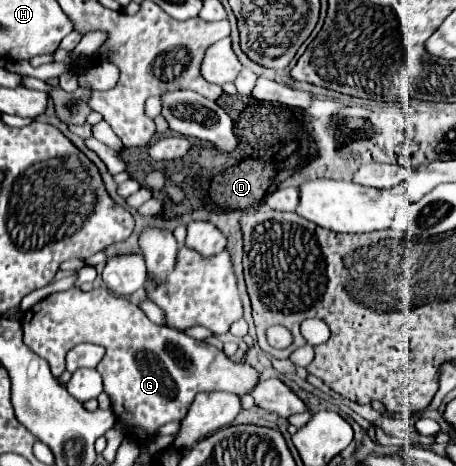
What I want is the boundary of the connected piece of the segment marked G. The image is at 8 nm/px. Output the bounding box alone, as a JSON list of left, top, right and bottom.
[20,287,260,441]

